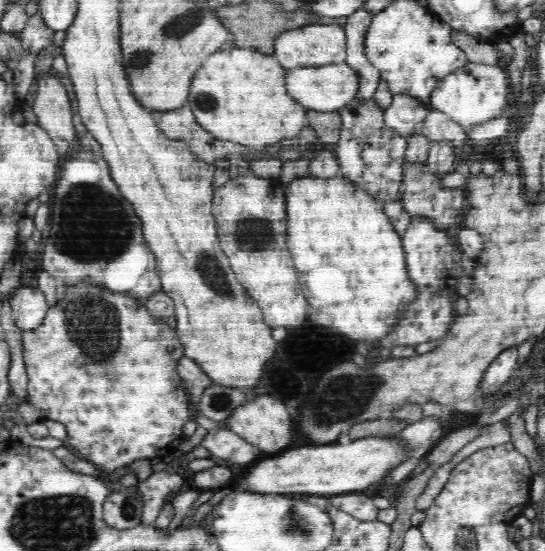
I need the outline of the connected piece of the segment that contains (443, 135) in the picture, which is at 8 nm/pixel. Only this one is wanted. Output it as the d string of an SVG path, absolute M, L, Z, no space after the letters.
M432 109L420 125L421 133L432 142L449 142L454 147L463 145L467 132L446 113Z

